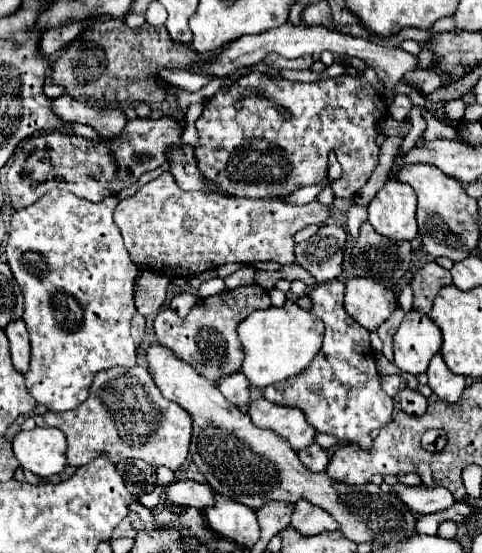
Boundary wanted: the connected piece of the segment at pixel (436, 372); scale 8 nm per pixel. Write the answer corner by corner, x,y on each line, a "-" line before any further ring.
440,354
432,358
426,374
428,374
428,386
444,402
456,402
462,396
462,390
466,388
466,378
450,372

